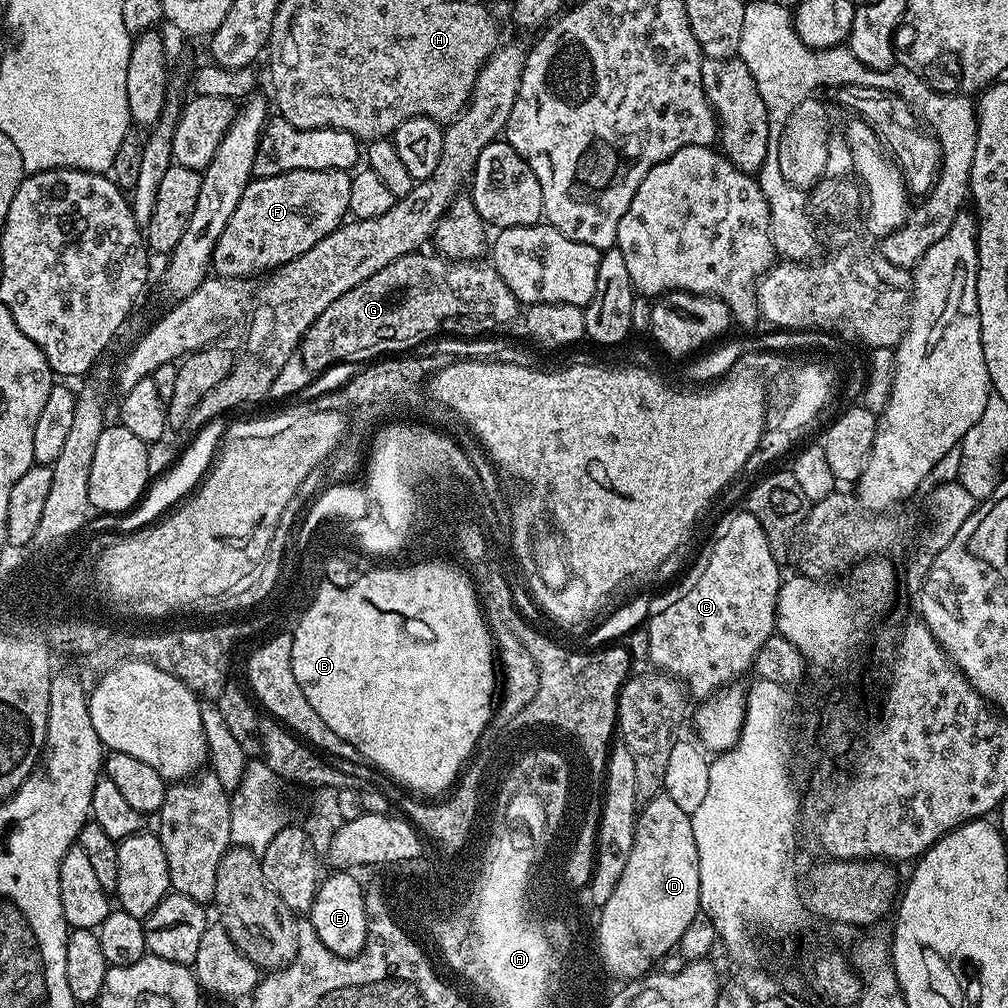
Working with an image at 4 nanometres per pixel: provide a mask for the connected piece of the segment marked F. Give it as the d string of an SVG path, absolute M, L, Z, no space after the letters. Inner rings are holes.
M290 170L277 176L252 179L246 186L238 207L234 209L230 222L226 222L222 238L218 238L214 246L211 271L225 280L248 280L252 276L263 277L306 254L306 250L318 246L326 234L345 223L349 215L351 181L351 175L342 170Z

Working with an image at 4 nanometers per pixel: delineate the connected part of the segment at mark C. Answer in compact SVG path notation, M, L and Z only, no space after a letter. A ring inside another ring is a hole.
M746 510L726 513L717 522L716 529L712 532L712 541L701 550L700 557L696 560L696 565L685 574L684 581L673 592L665 594L664 600L668 605L660 609L657 607L647 618L646 627L648 629L648 637L650 638L648 660L651 667L669 676L675 676L677 680L686 685L687 691L693 697L695 697L694 695L697 696L697 701L700 702L715 695L720 689L737 683L741 678L744 678L740 676L746 675L748 671L751 673L756 663L756 655L762 649L762 644L776 632L776 603L778 602L778 594L780 593L780 585L782 583L780 564L776 561L776 556L777 553L770 546L770 542L766 538L766 530L762 530L762 525L758 523L758 518L754 518L754 514L750 514Z

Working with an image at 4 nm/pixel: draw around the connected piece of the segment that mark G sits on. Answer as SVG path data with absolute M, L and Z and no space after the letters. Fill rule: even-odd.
M417 250L408 256L390 262L378 274L366 278L354 290L342 294L308 327L304 337L300 339L298 359L308 368L309 373L316 374L331 364L356 364L359 360L372 362L389 354L404 354L415 344L420 344L427 338L428 332L436 332L447 320L456 320L459 316L469 316L476 324L485 324L488 328L500 328L512 319L519 317L522 305L516 295L502 282L495 268L488 262L475 260L449 260L439 254L423 256L423 251Z

